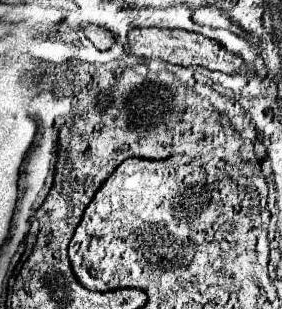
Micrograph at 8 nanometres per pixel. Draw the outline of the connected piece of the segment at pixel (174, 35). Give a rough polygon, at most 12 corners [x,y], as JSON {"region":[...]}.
{"region":[[132,28],[126,52],[242,72],[244,60],[188,30]]}

